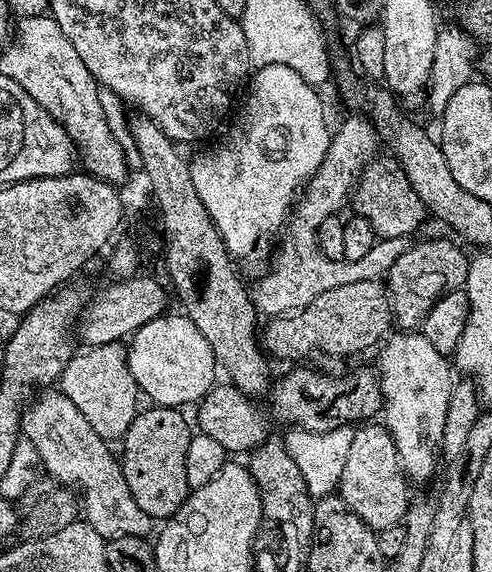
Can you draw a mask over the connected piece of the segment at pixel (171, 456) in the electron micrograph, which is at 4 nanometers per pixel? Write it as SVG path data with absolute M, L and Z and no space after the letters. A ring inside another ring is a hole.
M149 407L139 411L122 437L120 463L123 478L127 480L128 489L140 509L154 522L165 522L176 514L176 510L180 510L192 491L186 477L192 424L181 416L183 413L179 409Z

